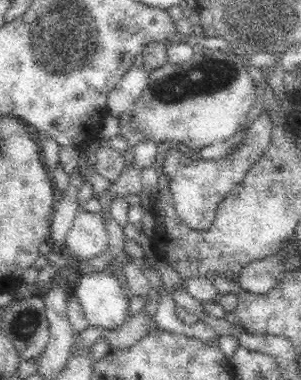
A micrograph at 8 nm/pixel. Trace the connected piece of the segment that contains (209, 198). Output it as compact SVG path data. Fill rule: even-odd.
M257 112L254 123L245 129L244 139L228 150L227 157L220 160L204 160L188 158L186 154L174 148L166 153L164 158L164 176L172 194L175 213L192 231L206 231L214 222L217 208L222 199L242 180L250 171L262 154L270 146L270 134L273 124L266 113Z

